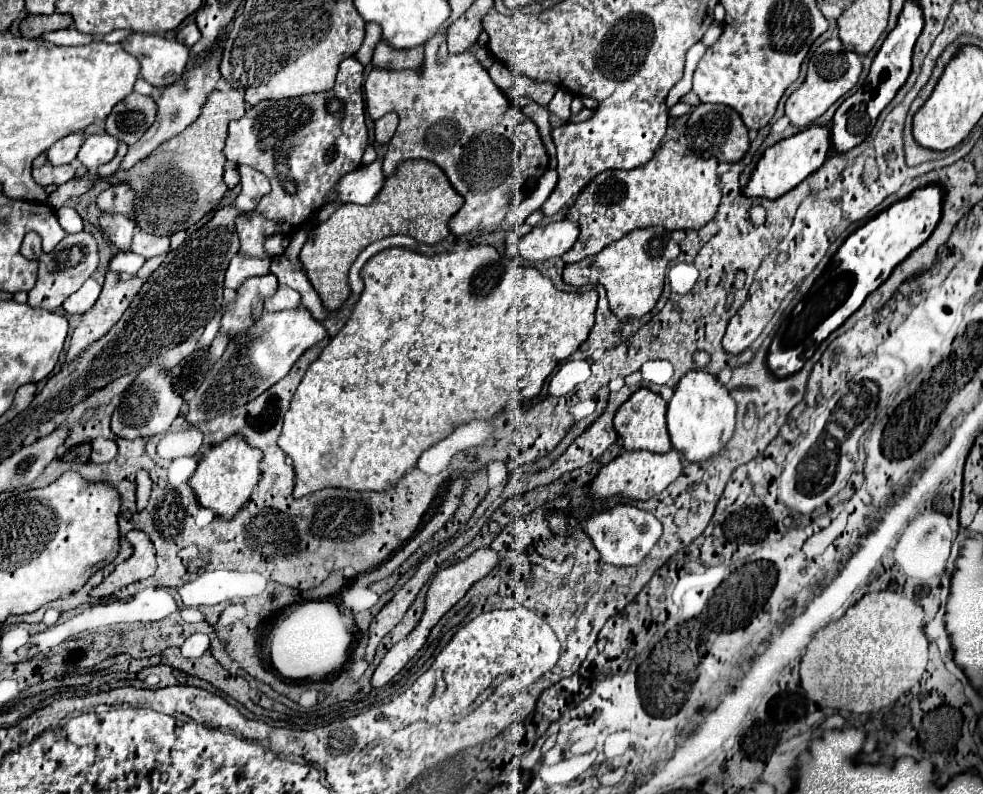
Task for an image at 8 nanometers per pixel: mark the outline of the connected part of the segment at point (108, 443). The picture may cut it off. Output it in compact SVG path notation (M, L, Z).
M97 437L93 441L93 453L91 453L91 461L93 463L107 463L117 455L117 443L105 437Z

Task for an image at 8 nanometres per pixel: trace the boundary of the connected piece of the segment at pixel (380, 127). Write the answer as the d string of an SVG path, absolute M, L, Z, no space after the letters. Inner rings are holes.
M387 113L379 121L375 121L375 141L381 145L387 145L397 129L397 123L399 119L395 113Z

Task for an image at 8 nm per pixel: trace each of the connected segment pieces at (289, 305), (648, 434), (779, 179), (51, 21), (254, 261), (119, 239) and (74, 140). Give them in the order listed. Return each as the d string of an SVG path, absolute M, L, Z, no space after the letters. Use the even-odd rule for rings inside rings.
M279 285L277 293L273 297L269 297L269 301L265 301L265 311L287 311L287 309L299 309L301 307L301 295L299 291Z
M637 389L615 413L615 429L623 441L625 451L651 451L651 453L667 453L671 451L671 437L667 431L667 403L661 399L661 395L653 393L651 389Z
M811 125L803 131L799 131L793 137L787 137L773 147L769 147L763 157L759 159L755 171L751 173L751 179L747 187L743 189L743 197L765 197L765 199L777 199L791 191L795 185L799 185L809 173L817 171L823 161L829 155L829 129Z
M57 11L53 15L27 15L21 23L21 35L39 37L39 35L49 33L49 31L67 29L71 25L73 25L73 17L57 13Z
M235 255L225 273L225 287L237 289L249 277L261 277L269 273L271 261L261 261L257 257L241 257Z
M103 213L99 217L99 227L105 231L107 239L121 251L129 253L131 251L131 241L133 241L133 229L135 223L129 221L127 217L111 217L109 213Z
M73 133L69 137L63 137L61 141L53 143L53 147L47 151L47 161L55 167L57 165L69 165L75 159L81 143L83 143L81 133Z

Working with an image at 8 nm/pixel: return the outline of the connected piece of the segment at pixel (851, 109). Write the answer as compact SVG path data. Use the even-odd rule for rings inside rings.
M907 1L901 15L899 15L897 27L887 35L887 39L883 41L879 53L875 55L865 85L837 109L837 113L833 117L833 123L831 123L831 153L835 153L835 155L837 153L847 153L853 147L857 147L867 137L867 133L871 133L879 113L891 103L891 99L905 85L905 81L911 73L911 53L913 53L913 45L915 45L921 29L923 29L921 7L919 7L917 1ZM849 119L851 119L851 131L847 129Z

